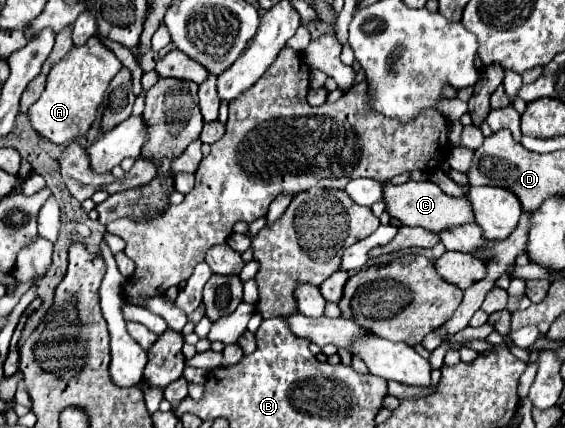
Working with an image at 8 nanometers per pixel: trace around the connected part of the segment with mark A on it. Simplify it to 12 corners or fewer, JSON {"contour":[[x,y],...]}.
{"contour":[[92,36],[28,108],[54,144],[84,136],[122,62]]}

